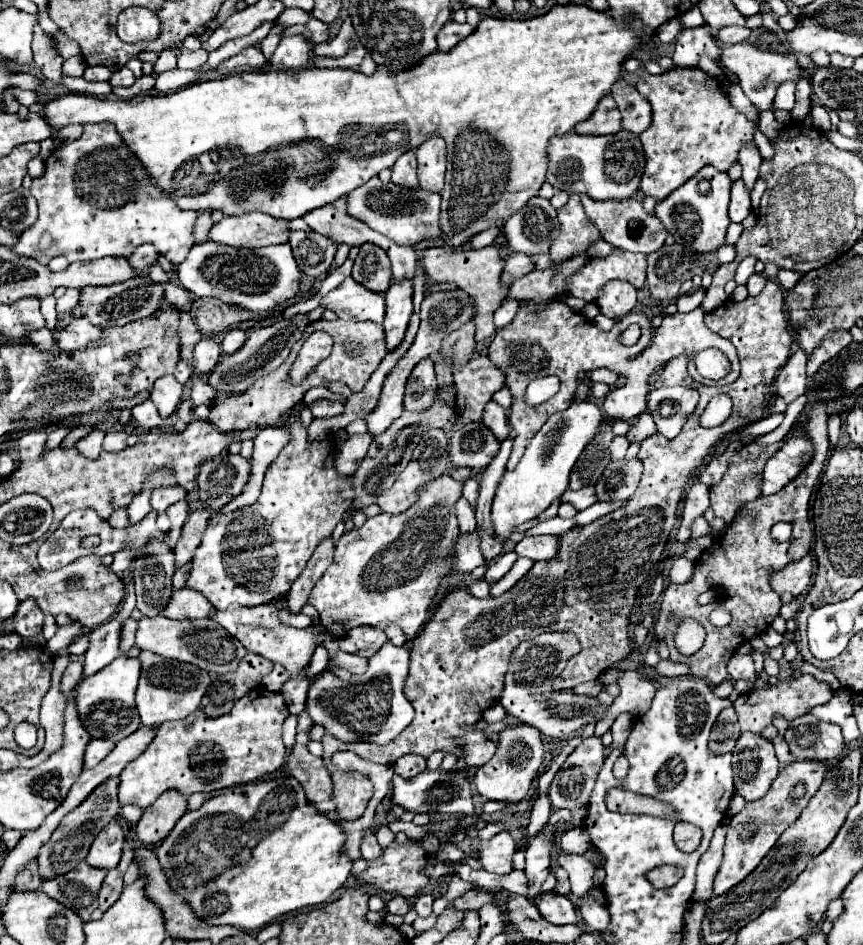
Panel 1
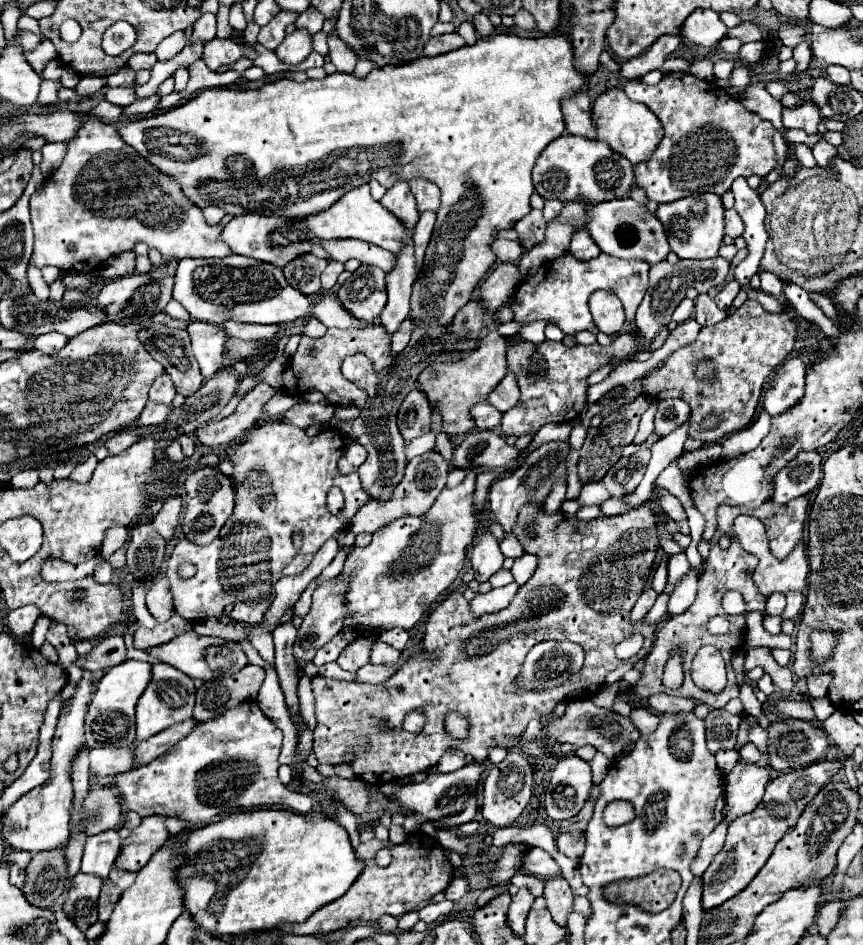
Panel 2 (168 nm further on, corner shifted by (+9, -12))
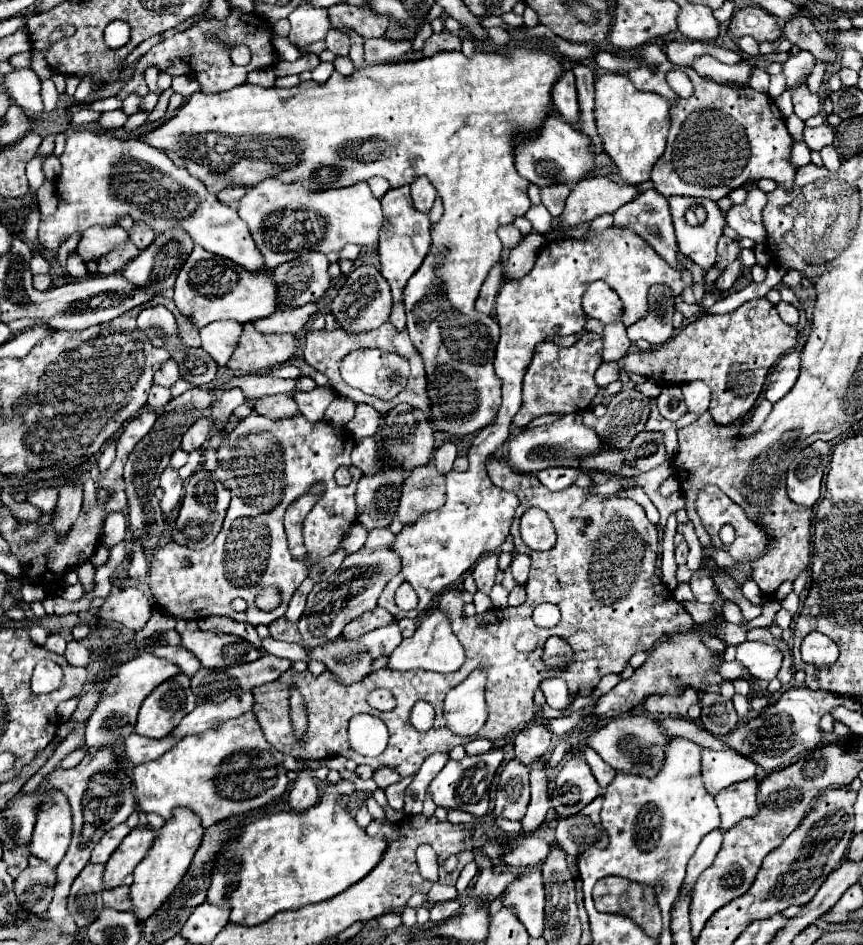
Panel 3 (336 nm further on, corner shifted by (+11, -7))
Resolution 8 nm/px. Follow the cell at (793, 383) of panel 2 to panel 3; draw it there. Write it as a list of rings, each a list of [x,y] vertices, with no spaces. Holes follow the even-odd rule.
[[[799,351],[783,355],[777,361],[777,365],[769,371],[767,381],[765,381],[765,397],[771,403],[777,403],[795,385],[797,377],[799,377],[799,369],[801,369],[801,357],[799,355],[801,355]]]

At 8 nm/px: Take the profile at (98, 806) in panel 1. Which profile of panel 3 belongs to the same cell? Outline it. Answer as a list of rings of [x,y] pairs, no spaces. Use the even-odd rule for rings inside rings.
[[[41,863],[39,867],[27,867],[17,879],[15,879],[15,897],[17,903],[35,915],[41,915],[47,911],[53,895],[55,885],[55,871]]]

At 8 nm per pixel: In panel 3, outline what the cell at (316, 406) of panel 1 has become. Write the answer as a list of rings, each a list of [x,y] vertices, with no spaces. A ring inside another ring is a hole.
[[[267,395],[259,399],[245,399],[245,403],[253,407],[259,415],[265,415],[269,419],[281,419],[299,413],[297,403],[291,395]]]

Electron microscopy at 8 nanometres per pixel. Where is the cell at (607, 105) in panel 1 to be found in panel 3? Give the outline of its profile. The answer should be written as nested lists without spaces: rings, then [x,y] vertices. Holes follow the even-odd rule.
[[[565,71],[555,87],[551,89],[551,99],[559,115],[567,123],[577,123],[579,119],[579,103],[577,103],[577,89],[575,89],[575,77],[573,71]]]

